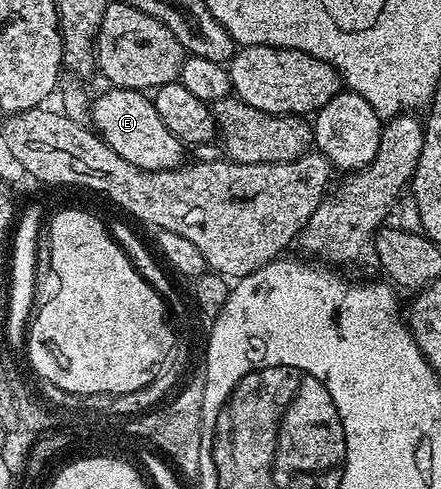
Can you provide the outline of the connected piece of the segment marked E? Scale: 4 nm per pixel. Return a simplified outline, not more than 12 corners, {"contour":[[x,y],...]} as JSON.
{"contour":[[111,87],[91,127],[129,165],[180,166],[185,145],[154,98]]}

